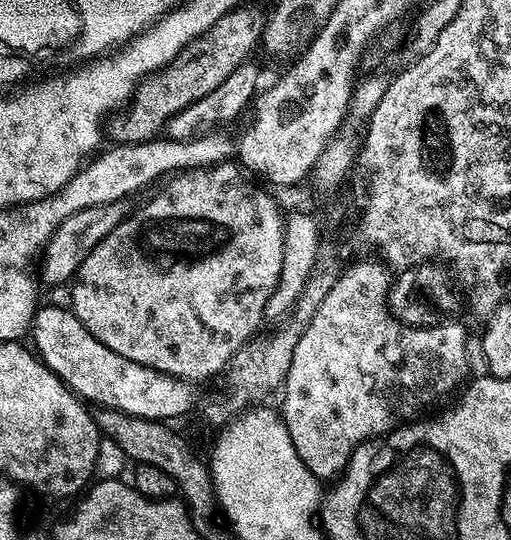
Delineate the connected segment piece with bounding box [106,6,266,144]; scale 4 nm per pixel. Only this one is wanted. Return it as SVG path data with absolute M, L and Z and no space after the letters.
M233 6L229 13L190 43L163 68L149 73L132 91L126 106L107 117L106 136L112 144L137 144L157 139L167 129L170 118L194 102L206 98L210 90L222 86L229 74L249 59L261 43L266 23L265 9Z

